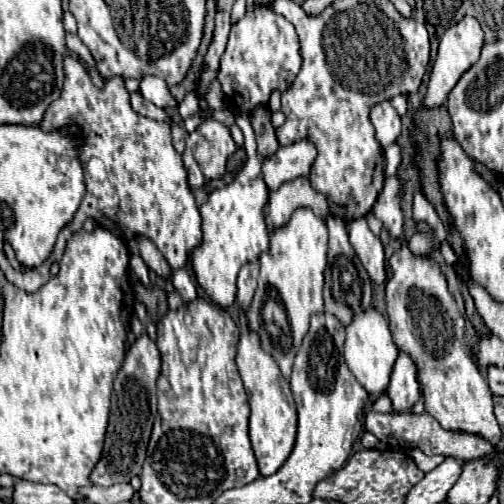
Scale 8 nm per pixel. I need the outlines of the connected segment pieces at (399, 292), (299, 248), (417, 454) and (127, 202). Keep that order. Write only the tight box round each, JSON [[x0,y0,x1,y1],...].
[[385,245,503,445],[247,207,327,377],[409,449,445,471],[23,55,201,291]]

